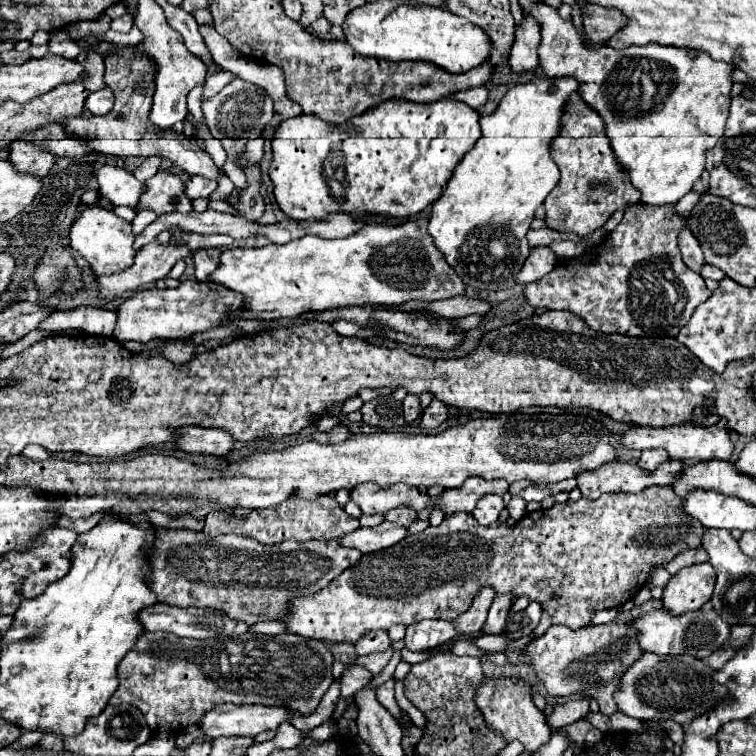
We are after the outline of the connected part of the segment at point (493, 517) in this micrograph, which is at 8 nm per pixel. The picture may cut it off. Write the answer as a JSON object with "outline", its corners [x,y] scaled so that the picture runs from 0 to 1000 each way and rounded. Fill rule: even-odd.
{"outline":[[[639,656],[631,664],[631,669],[628,669],[628,675],[623,680],[636,696],[647,696],[647,693],[657,690],[665,672],[668,672],[668,664],[665,664],[663,656]]]}

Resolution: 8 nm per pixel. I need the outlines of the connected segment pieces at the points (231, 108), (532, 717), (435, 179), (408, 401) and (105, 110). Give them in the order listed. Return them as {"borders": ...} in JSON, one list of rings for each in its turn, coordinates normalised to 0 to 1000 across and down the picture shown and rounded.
{"borders":[[[[311,103],[306,111],[300,111],[287,127],[276,130],[276,135],[266,138],[274,167],[279,172],[282,183],[343,183],[348,169],[356,164],[361,146],[361,132],[345,119],[343,114],[324,114],[324,106]]],[[[642,894],[642,902],[636,902],[636,907],[631,910],[628,929],[631,929],[631,937],[639,942],[644,960],[665,968],[671,981],[687,979],[694,984],[694,992],[700,995],[708,995],[713,987],[726,981],[729,963],[724,960],[721,944],[705,931],[697,902],[687,897],[644,897]]],[[[597,130],[567,138],[515,132],[472,153],[464,164],[472,175],[451,175],[448,167],[435,167],[435,161],[427,161],[414,151],[398,151],[374,159],[366,169],[356,230],[364,243],[364,265],[385,291],[430,291],[435,283],[446,280],[520,288],[554,283],[586,257],[599,225],[612,212],[612,204],[618,204],[636,180],[634,148]]],[[[538,521],[536,529],[533,529],[533,545],[536,545],[536,556],[538,558],[552,556],[560,548],[560,540],[554,534],[554,526],[546,524],[546,521]]],[[[144,114],[123,122],[115,127],[115,138],[112,143],[118,143],[126,153],[139,153],[144,151],[144,146],[149,143],[149,122],[144,119]]]]}

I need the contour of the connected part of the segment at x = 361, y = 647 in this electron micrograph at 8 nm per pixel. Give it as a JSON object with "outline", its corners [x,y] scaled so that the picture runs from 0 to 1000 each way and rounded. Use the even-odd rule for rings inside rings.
{"outline":[[[491,833],[478,844],[478,849],[470,849],[470,860],[475,868],[491,865],[491,862],[509,862],[517,854],[517,847],[509,833]]]}

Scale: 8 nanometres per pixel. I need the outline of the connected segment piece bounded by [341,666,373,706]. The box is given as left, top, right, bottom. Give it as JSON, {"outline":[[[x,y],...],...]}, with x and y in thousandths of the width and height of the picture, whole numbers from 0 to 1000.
{"outline":[[[464,881],[464,884],[459,884],[459,886],[454,889],[454,894],[451,894],[451,918],[459,923],[460,934],[468,931],[464,921],[467,921],[475,910],[480,910],[485,902],[491,902],[491,897],[493,897],[493,892],[485,889],[485,886],[478,884],[478,881]]]}

